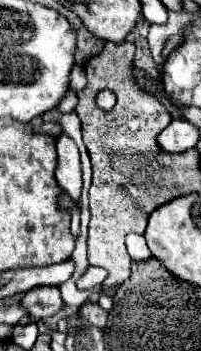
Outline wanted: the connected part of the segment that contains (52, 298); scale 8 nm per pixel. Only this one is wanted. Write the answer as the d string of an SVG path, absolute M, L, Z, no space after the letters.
M34 287L22 297L22 305L28 311L28 321L54 315L62 307L60 291L56 287Z

